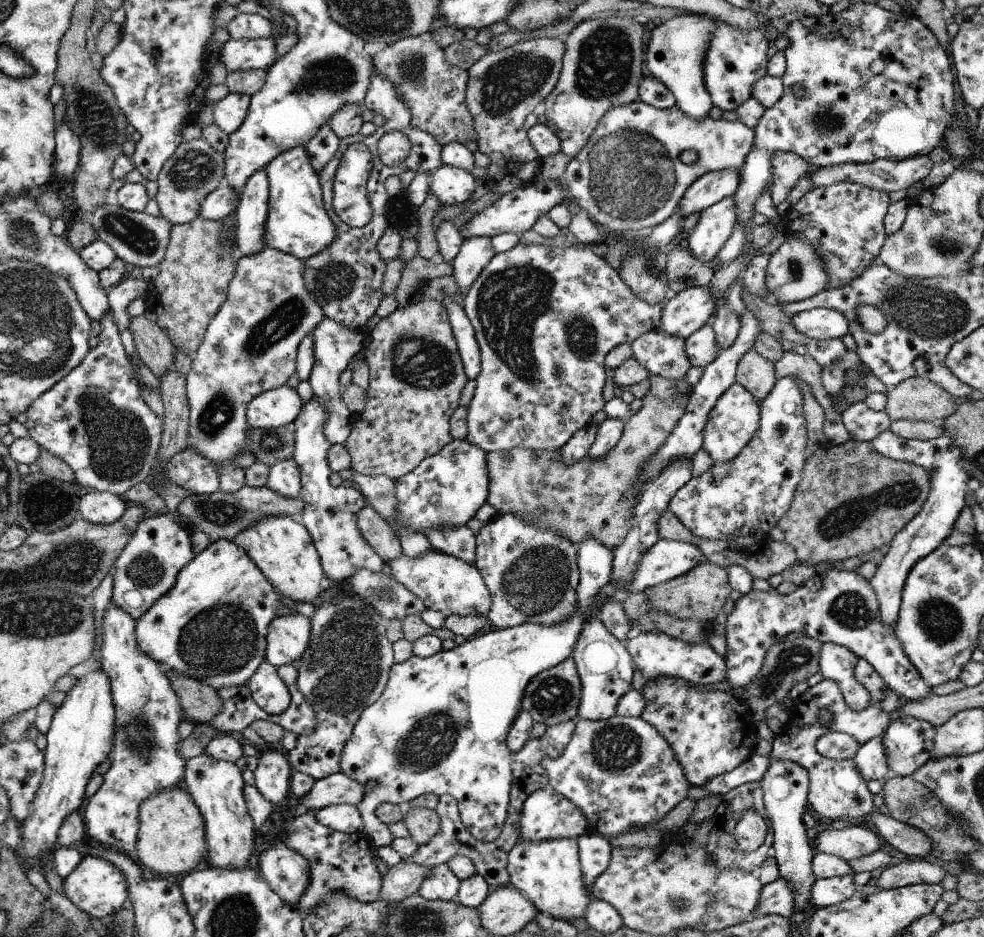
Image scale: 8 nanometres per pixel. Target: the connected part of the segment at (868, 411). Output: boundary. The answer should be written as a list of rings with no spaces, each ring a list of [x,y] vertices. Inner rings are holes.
[[[864,401],[852,403],[852,406],[842,412],[841,418],[843,430],[847,430],[856,441],[874,440],[893,423],[886,412],[872,410]]]

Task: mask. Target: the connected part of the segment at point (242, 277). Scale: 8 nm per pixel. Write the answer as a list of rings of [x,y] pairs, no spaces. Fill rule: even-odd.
[[[268,247],[264,248],[262,252],[258,252],[258,254],[238,258],[235,278],[232,278],[231,284],[228,286],[227,300],[224,302],[222,308],[219,309],[219,312],[216,313],[215,318],[212,318],[212,321],[207,326],[206,336],[203,338],[203,342],[199,346],[197,354],[192,357],[192,370],[190,370],[189,374],[186,376],[187,400],[190,406],[190,425],[188,430],[189,446],[197,454],[200,454],[202,458],[206,458],[206,460],[210,460],[212,464],[218,466],[221,479],[219,482],[219,490],[222,492],[233,493],[240,490],[240,488],[245,485],[245,470],[240,468],[238,456],[240,456],[240,452],[242,452],[242,448],[244,448],[246,444],[246,431],[250,428],[250,425],[246,421],[247,409],[250,407],[250,402],[258,397],[259,394],[287,384],[288,378],[290,378],[298,368],[299,345],[302,344],[303,338],[312,335],[316,326],[319,326],[320,322],[323,322],[324,320],[324,311],[320,308],[320,304],[316,302],[314,295],[311,292],[308,292],[306,280],[304,280],[304,270],[306,270],[306,264],[304,264],[303,260]]]

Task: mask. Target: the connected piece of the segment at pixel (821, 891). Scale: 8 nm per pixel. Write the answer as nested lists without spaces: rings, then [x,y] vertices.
[[[854,875],[817,879],[812,886],[812,906],[825,907],[852,898],[859,892],[858,886],[854,883]]]

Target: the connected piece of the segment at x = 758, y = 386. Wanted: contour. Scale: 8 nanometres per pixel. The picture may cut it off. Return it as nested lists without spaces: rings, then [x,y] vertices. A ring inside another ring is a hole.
[[[754,348],[744,352],[735,372],[735,382],[748,389],[760,403],[776,384],[774,363],[760,356]]]

